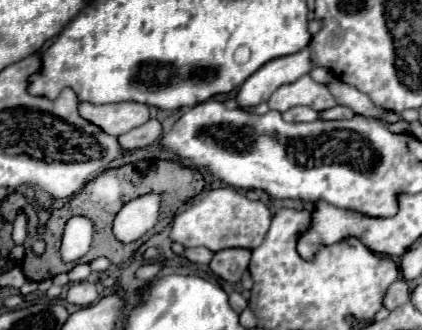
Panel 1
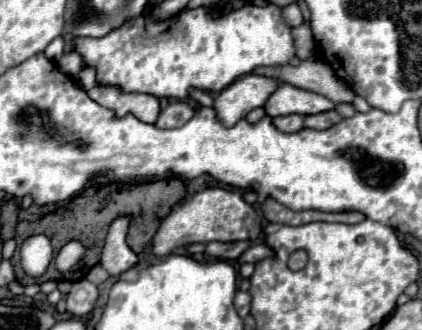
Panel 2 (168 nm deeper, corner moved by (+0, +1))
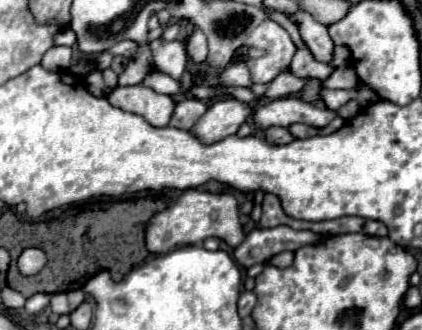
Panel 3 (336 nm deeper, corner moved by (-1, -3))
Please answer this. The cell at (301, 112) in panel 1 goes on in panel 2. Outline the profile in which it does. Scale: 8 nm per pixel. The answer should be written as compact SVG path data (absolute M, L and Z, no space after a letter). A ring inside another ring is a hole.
M285 115L285 117L273 117L273 125L285 133L295 133L303 127L303 115Z

